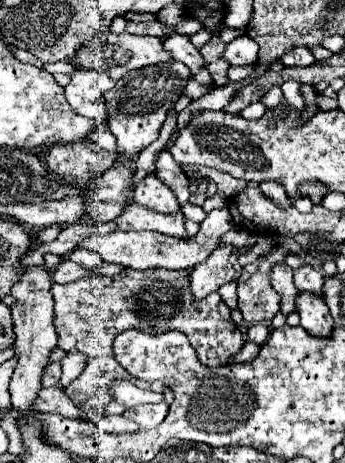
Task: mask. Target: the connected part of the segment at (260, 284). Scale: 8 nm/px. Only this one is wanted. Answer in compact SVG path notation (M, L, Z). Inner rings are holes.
M278 246L262 264L256 274L252 274L246 282L237 285L238 308L241 310L244 320L248 324L268 322L274 318L274 314L280 308L280 298L270 286L268 274L270 268L284 260L286 252L290 252L284 246Z

